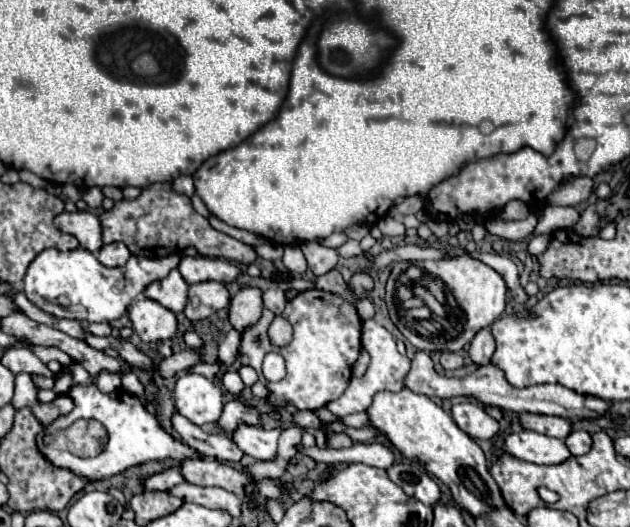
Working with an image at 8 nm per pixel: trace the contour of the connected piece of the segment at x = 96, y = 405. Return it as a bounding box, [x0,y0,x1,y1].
[38,385,202,481]

